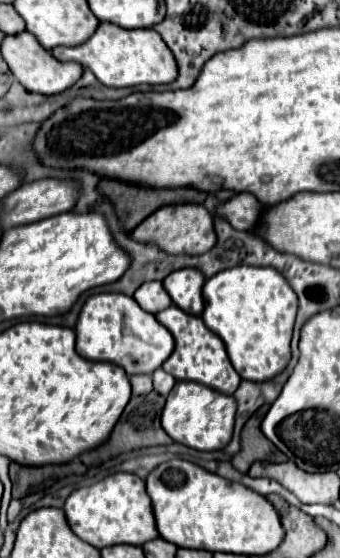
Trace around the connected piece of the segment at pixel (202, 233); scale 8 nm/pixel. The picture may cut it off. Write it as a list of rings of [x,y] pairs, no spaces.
[[[167,205],[137,225],[131,231],[131,239],[147,245],[153,243],[171,255],[199,255],[215,245],[217,235],[213,231],[213,217],[203,205]]]

